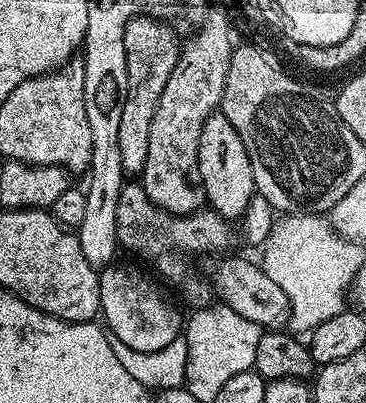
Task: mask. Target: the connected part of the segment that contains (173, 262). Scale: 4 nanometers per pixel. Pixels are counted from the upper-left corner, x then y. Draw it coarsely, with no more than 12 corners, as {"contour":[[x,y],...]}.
{"contour":[[137,181],[116,204],[116,236],[191,307],[212,298],[190,258],[230,246],[231,223],[213,208],[160,209]]}

